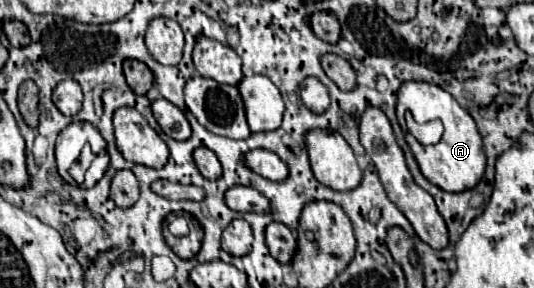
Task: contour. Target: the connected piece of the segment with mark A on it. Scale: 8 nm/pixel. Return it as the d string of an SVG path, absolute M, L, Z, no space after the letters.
M407 81L401 85L397 97L399 97L399 105L403 105L407 111L411 111L415 121L425 123L425 121L439 119L443 123L441 141L435 145L421 145L419 141L415 141L415 137L405 137L409 147L413 149L413 155L415 155L423 175L431 183L441 187L443 191L455 193L455 191L473 189L481 181L483 171L485 171L485 151L483 151L481 135L477 131L473 117L439 85Z

